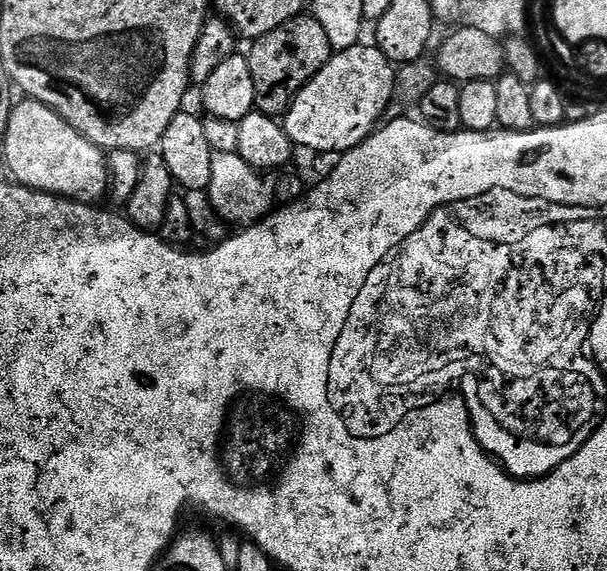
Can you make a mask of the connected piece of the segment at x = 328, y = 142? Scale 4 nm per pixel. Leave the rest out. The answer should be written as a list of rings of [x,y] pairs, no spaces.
[[[359,43],[335,52],[330,62],[295,95],[293,103],[286,110],[284,128],[288,139],[297,148],[299,145],[300,148],[311,149],[314,153],[341,155],[355,149],[379,128],[380,122],[387,116],[386,108],[391,108],[394,99],[395,72],[395,66],[378,50],[377,44]]]

